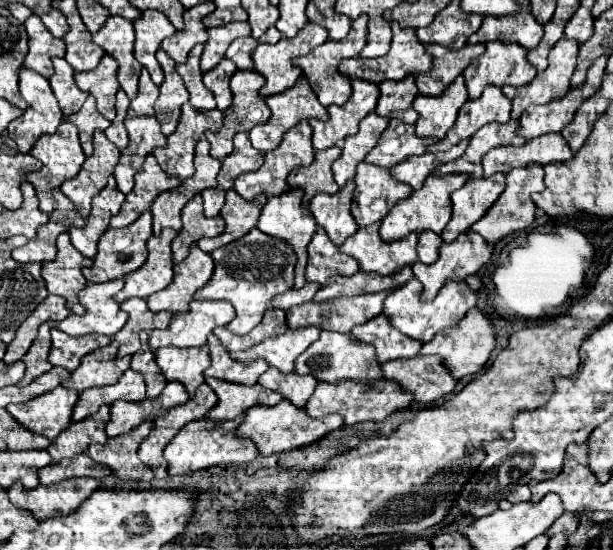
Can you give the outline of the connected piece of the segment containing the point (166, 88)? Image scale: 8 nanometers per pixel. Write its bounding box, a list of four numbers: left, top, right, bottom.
[156,50,188,136]

